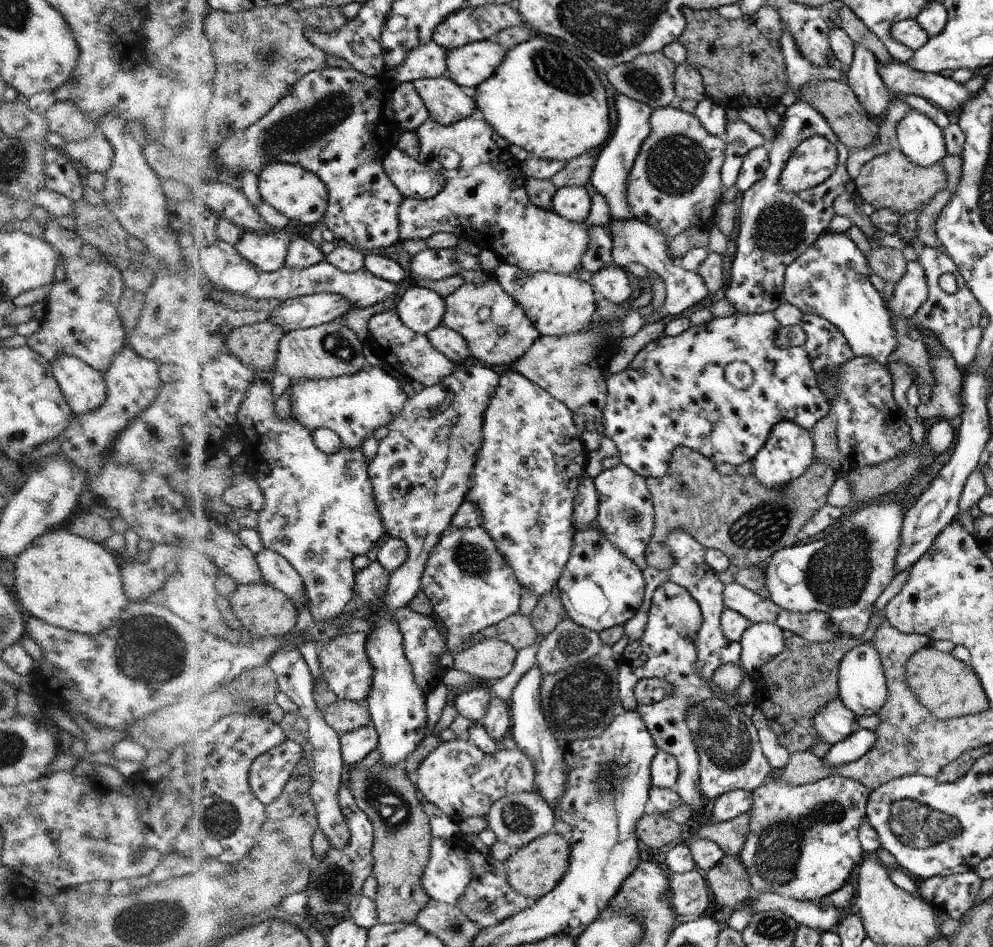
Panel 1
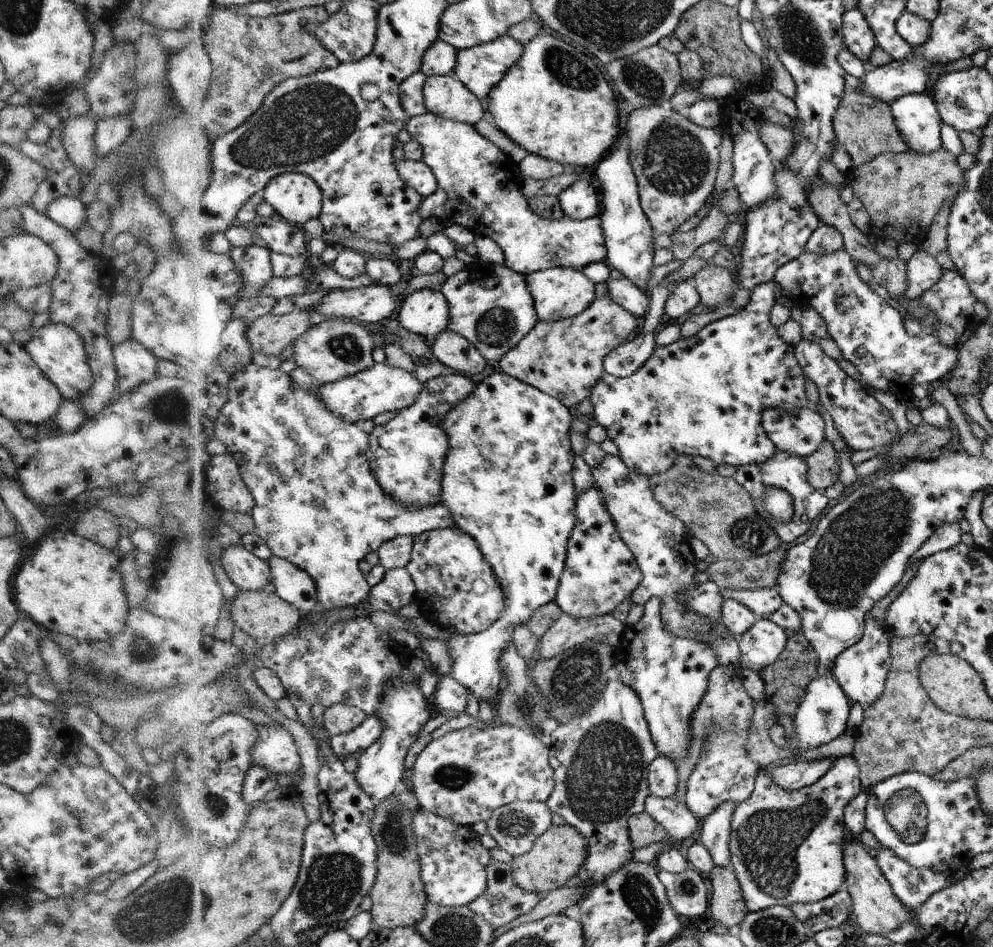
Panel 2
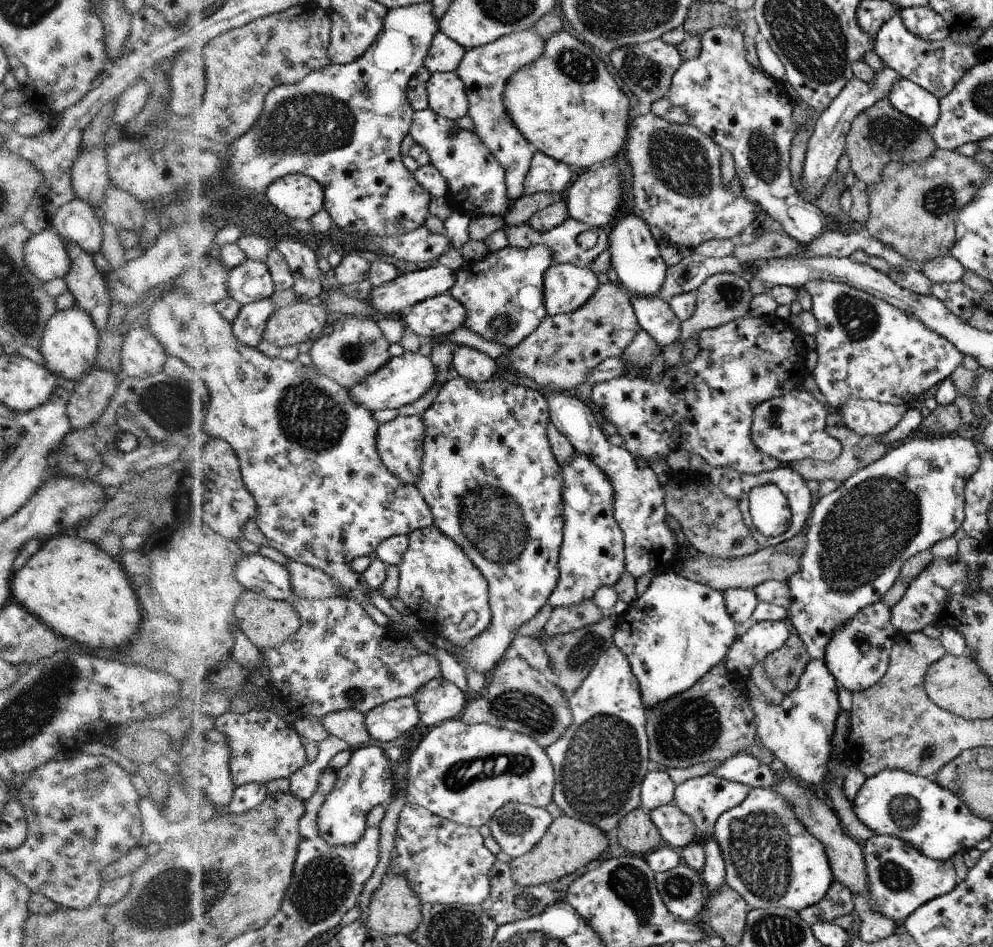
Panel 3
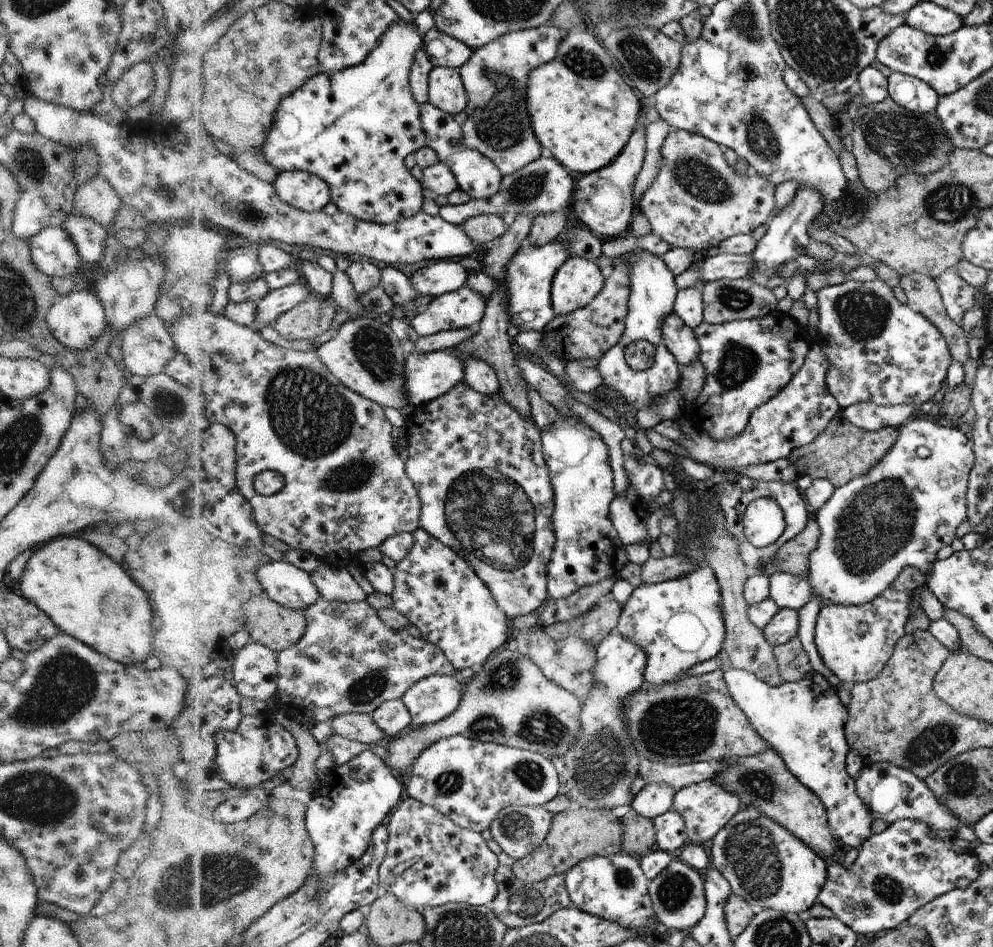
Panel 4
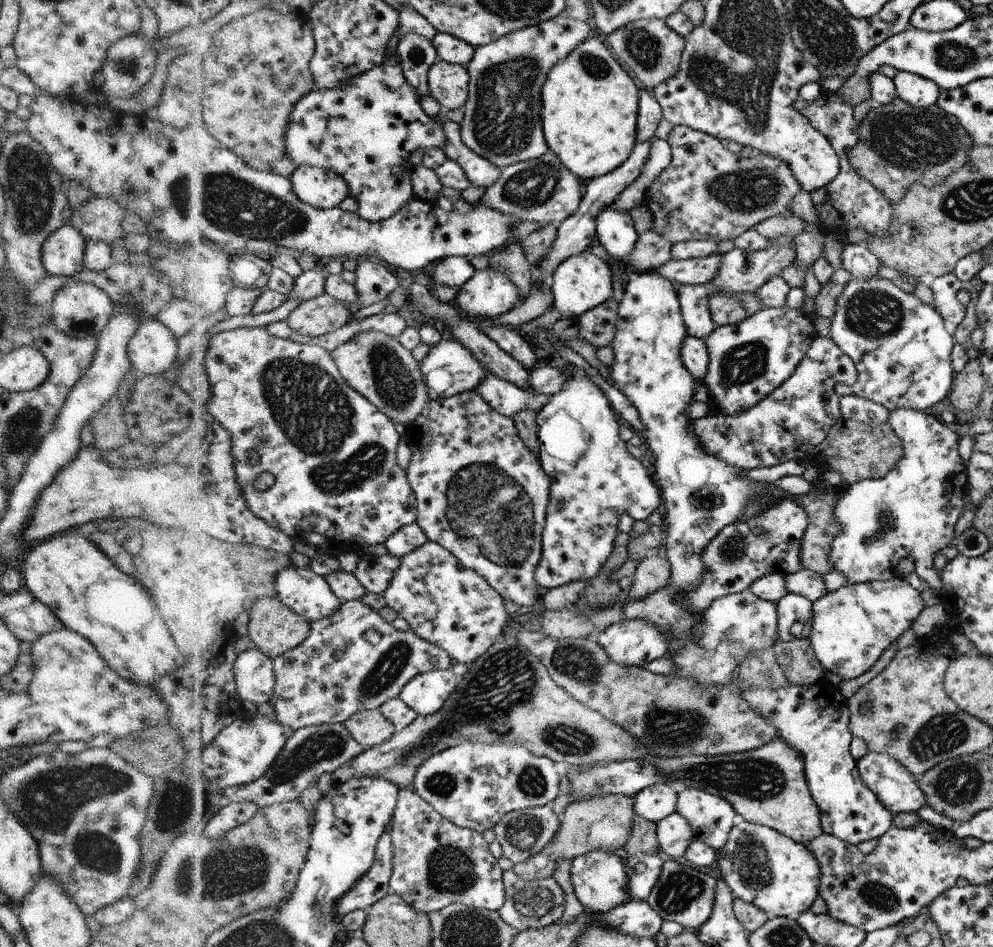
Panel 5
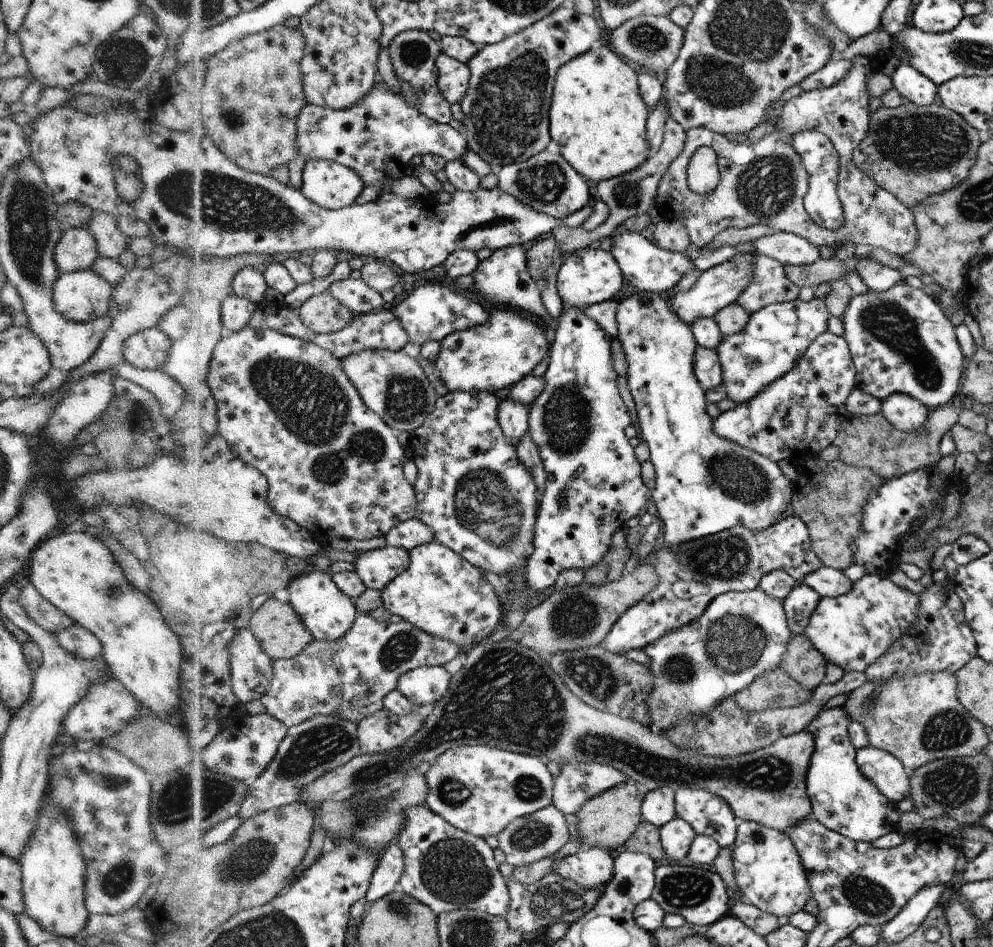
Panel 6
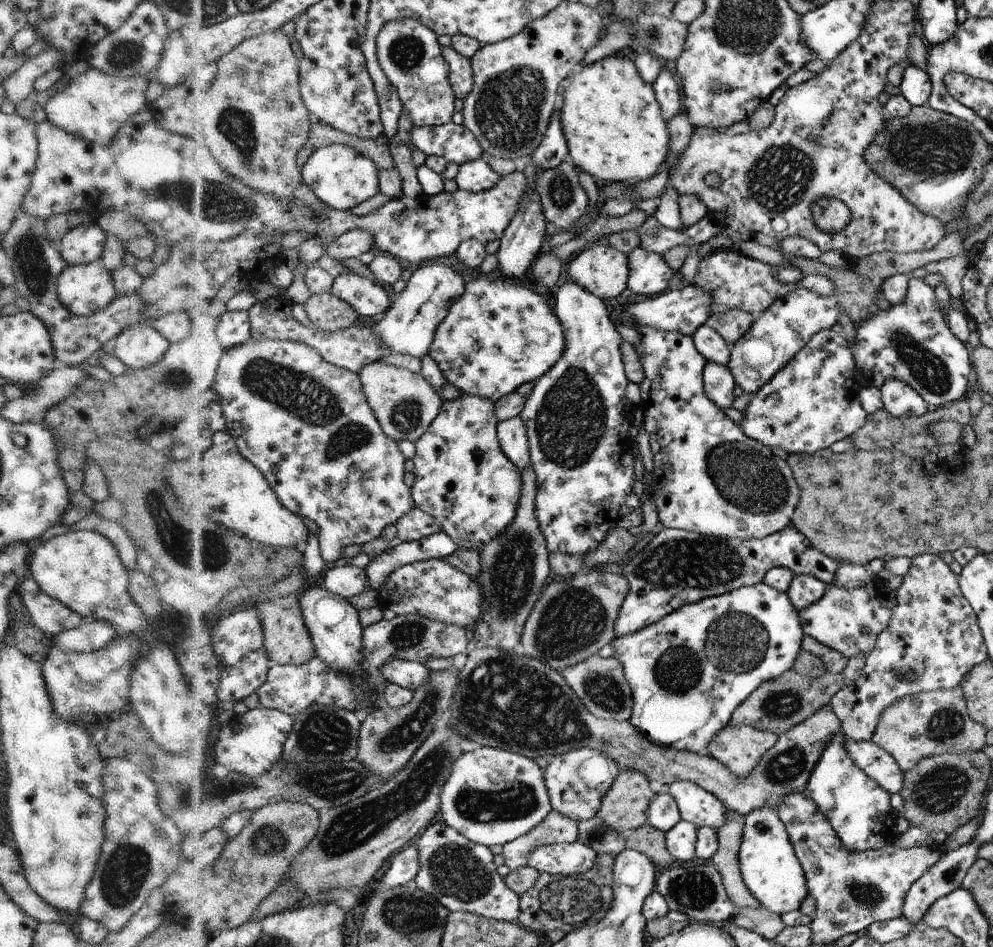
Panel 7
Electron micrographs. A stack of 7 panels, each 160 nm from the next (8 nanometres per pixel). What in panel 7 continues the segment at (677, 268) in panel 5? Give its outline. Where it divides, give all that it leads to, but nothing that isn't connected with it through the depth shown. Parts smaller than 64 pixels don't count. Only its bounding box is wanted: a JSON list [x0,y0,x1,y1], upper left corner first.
[627,247,676,297]

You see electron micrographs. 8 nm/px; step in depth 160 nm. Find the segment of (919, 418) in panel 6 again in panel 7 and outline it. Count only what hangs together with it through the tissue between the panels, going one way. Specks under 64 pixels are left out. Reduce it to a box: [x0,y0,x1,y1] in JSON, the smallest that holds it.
[879,379,931,417]

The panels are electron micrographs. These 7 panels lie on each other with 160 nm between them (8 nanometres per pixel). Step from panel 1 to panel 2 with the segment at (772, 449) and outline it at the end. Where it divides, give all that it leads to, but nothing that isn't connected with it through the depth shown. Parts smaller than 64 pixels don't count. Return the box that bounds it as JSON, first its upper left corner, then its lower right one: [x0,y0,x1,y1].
[732,448,828,544]

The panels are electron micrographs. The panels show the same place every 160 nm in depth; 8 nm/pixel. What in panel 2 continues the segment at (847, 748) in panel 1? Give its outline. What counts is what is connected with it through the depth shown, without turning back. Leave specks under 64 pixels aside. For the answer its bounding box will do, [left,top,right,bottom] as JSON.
[762,757,836,791]

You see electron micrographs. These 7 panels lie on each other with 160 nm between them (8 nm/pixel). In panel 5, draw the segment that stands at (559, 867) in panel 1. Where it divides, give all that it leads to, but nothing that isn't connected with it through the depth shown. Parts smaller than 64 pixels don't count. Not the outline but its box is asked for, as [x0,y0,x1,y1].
[512,794,635,880]

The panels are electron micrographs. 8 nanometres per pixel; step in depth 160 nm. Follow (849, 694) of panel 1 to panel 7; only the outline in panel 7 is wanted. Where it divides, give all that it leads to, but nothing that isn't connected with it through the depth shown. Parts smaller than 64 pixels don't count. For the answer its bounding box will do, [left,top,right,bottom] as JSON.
[799,581,895,658]

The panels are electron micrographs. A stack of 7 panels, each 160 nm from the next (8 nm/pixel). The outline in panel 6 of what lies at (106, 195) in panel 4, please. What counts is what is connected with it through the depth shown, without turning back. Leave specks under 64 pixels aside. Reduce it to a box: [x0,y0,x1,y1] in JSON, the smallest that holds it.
[87,214,129,260]

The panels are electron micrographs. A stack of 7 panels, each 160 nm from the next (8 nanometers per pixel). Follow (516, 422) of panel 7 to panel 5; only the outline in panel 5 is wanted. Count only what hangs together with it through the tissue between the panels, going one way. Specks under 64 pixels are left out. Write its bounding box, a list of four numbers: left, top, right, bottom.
[475,373,550,420]

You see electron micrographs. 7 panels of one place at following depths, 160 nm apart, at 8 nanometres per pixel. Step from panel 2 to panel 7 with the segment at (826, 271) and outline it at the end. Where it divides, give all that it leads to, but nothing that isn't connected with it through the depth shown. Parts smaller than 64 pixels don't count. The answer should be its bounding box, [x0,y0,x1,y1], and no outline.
[850,277,972,409]

